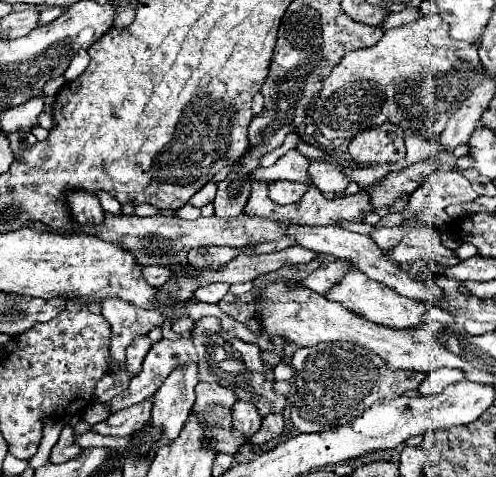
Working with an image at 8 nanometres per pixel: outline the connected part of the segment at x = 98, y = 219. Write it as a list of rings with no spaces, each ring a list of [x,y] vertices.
[[[68,191],[68,207],[78,223],[102,223],[104,211],[100,201],[88,191]]]

